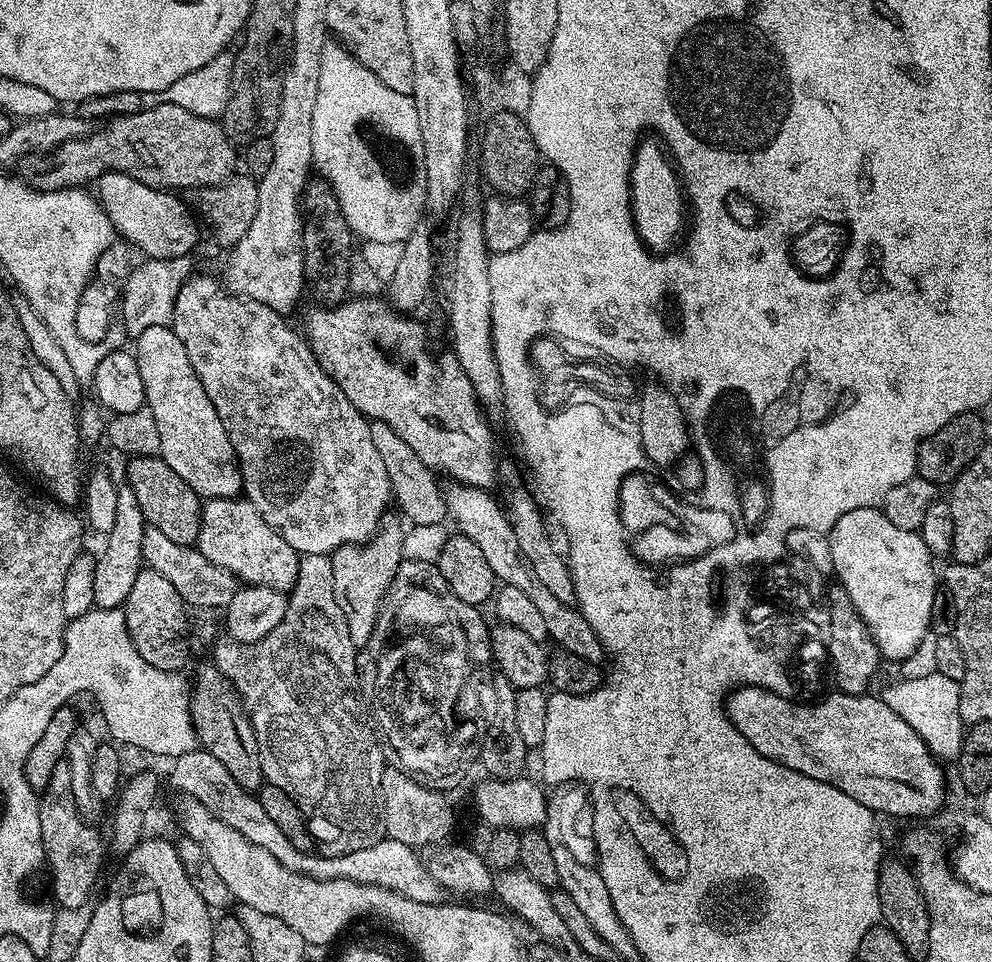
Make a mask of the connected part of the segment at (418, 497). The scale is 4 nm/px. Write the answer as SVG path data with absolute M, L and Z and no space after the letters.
M371 421L370 438L374 438L374 446L386 465L395 507L396 504L400 507L401 514L408 519L407 523L418 526L441 523L447 517L448 508L444 504L442 486L436 482L437 473L427 468L422 458L418 458L418 454L414 454L414 450L410 450L410 446L406 446L406 442L402 442L402 438L398 438L398 434L394 434L390 426L386 426L386 422Z

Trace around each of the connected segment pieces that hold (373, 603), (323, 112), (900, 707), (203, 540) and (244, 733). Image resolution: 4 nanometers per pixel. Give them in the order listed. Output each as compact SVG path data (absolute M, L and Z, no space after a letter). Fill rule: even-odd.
M381 523L376 529L375 536L363 546L353 546L347 544L338 550L334 550L330 555L332 565L334 566L334 598L338 602L338 610L342 610L346 626L350 630L350 638L357 646L363 646L371 636L371 632L375 628L376 619L380 614L380 605L383 602L387 588L394 580L394 576L398 573L398 568L405 560L402 554L402 538L405 529L399 528L396 524Z
M329 42L324 45L322 50L322 66L318 70L318 98L314 101L314 126L312 127L312 163L315 171L319 173L323 179L329 181L334 190L334 194L338 198L338 206L342 210L342 214L346 218L346 222L350 226L350 230L361 241L373 240L378 243L398 243L403 237L407 240L413 228L421 223L420 215L425 215L424 199L426 198L426 168L420 165L422 156L422 133L418 131L418 110L414 106L411 96L406 94L398 94L398 90L390 90L390 86L386 86L374 75L370 70L366 70L366 66L362 66L362 62L358 62L355 56L339 42ZM372 127L378 135L384 139L389 145L400 148L404 152L404 156L409 159L409 166L413 168L403 183L395 181L390 174L386 174L385 167L382 166L383 158L379 151L372 149L372 144L363 136L362 133Z
M934 672L926 678L899 679L890 685L880 697L896 714L901 716L926 742L933 756L941 761L955 761L960 755L966 725L960 717L960 685L955 680Z
M246 498L207 501L200 510L200 533L195 547L210 558L214 566L230 570L245 585L270 586L270 590L285 594L296 585L301 553L296 552Z
M205 662L196 672L196 680L191 681L192 725L196 728L196 738L203 751L214 754L242 787L256 790L261 787L264 775L258 758L258 742L254 726L244 709L240 696L232 688L232 683L222 675L211 662Z

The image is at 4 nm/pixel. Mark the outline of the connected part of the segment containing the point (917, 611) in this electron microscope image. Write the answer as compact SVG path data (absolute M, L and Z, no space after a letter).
M879 507L850 510L834 522L827 533L830 542L830 558L835 579L850 594L850 602L854 602L854 610L868 627L881 657L885 661L901 662L914 653L922 638L932 626L932 607L934 594L938 587L938 572L932 569L934 557L919 531L902 530L902 526L894 526L890 518L884 516Z

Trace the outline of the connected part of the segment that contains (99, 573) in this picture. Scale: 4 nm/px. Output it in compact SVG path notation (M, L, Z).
M126 482L117 485L117 509L112 530L107 532L106 544L102 554L97 555L94 570L94 606L100 609L123 607L126 598L130 596L131 587L144 567L142 554L142 535L146 525L138 498L133 487Z

